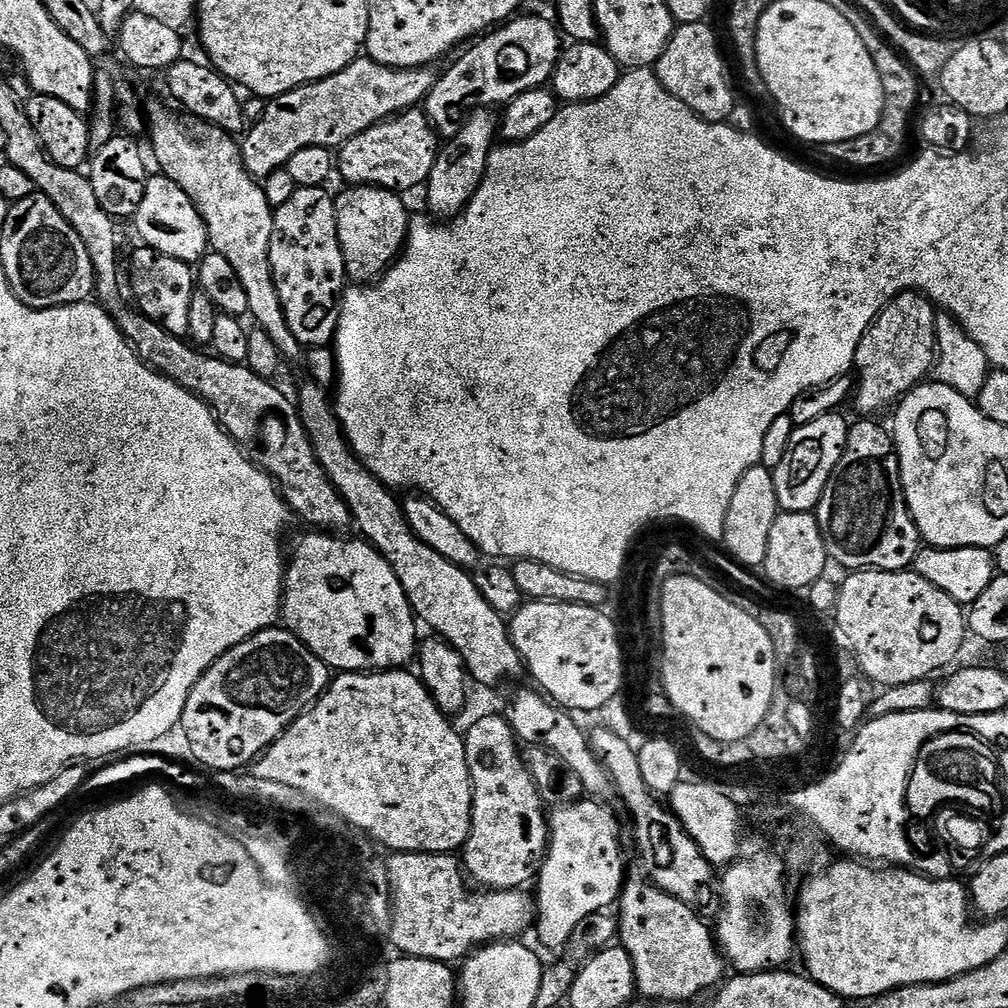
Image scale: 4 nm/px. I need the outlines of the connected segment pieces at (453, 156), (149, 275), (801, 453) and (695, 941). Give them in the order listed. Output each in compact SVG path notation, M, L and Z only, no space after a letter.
M490 108L476 109L464 121L460 133L451 137L441 147L436 157L432 177L426 185L429 213L440 218L455 218L463 213L464 207L476 197L476 191L479 190L484 176L488 173L488 160L497 143L495 140L498 140L497 113Z
M140 246L132 256L132 288L136 291L135 303L139 311L158 322L170 334L181 338L188 336L192 293L198 288L193 265L170 258L153 248Z
M827 414L808 425L794 428L788 453L774 472L778 502L783 511L812 512L819 508L822 494L828 489L828 483L832 481L836 467L844 457L849 427L849 421L844 421L840 414Z
M636 872L627 877L624 881L624 890L620 893L620 899L618 901L618 940L624 949L630 954L630 958L634 962L634 972L636 974L636 990L637 993L643 999L651 1000L653 1002L659 1002L659 1000L665 1000L668 1004L676 1004L679 1000L692 1000L699 994L703 988L709 988L709 990L715 989L717 985L725 979L726 973L724 973L724 964L726 968L726 957L718 943L717 937L710 929L704 925L704 920L695 911L697 910L693 905L682 902L676 896L671 896L668 892L664 892L663 889L657 887L655 883L647 875L644 876L640 872Z

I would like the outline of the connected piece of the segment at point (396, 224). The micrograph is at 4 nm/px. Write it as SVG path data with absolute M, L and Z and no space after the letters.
M358 184L343 190L344 193L336 196L336 221L344 264L348 267L348 275L353 281L375 282L396 263L404 250L408 238L410 211L404 205L405 197L391 192L388 188Z

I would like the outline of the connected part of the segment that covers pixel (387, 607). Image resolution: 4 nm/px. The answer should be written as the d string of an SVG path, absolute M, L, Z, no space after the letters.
M308 530L293 548L291 545L282 601L283 623L337 673L403 669L418 656L418 617L412 611L408 591L373 544L363 538L344 539L348 538Z

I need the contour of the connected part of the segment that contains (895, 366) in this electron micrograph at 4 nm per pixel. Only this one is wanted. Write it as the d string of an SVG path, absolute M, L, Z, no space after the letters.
M917 291L898 294L880 311L876 321L866 330L856 351L854 368L857 373L860 371L860 378L858 377L858 383L855 385L854 402L856 400L856 408L860 414L876 414L872 412L880 412L883 408L888 407L891 409L893 405L903 400L916 385L925 383L929 379L938 355L937 319L937 305L933 304L923 292Z

